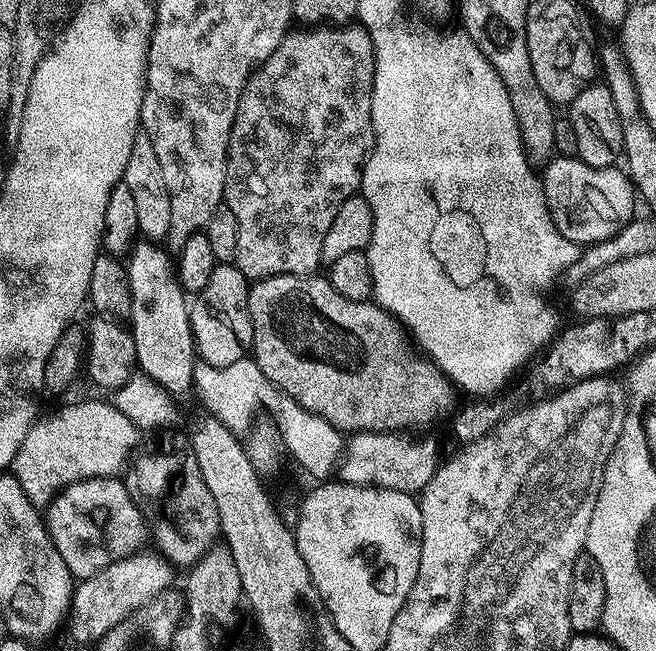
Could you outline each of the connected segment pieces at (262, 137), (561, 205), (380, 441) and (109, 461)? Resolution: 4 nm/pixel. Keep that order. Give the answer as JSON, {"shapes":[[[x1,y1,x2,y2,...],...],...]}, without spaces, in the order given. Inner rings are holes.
{"shapes":[[[350,24,335,28,322,26,291,31,284,37,274,54,267,62,257,68,239,99,238,114,234,118,234,126,228,143,228,161,226,162,226,182,224,183,223,203,234,210,234,218,238,218,238,250,235,265,249,281,255,282,265,276,310,276,322,264,322,242,326,239,326,230,334,223,338,209,346,198,360,192,360,183,368,156,374,146,374,126,372,125,372,92,373,92,374,56,373,43,365,29,358,24]],[[553,155,550,162,545,163,542,168,542,187,546,206,558,234,562,238,570,238,570,242,581,246,597,244,602,242,607,236,618,234,628,225,628,221,633,219,632,196,634,200,634,189,631,180,627,179,623,171,602,170,598,166,581,164,576,156]],[[407,431,358,432,351,437,338,464,339,479,345,484,357,484,367,488,385,488,399,492,419,494,434,478,442,463,432,440,419,440]],[[80,400,77,404,66,405,49,420,37,419,26,438,22,438,22,446,18,446,18,454,14,454,10,472,22,490,26,490,26,498,30,498,33,506,44,510,59,492,79,480,99,476,119,477,125,471,133,455,132,447,139,442,140,435,141,429,126,414,122,414,115,403]]]}

